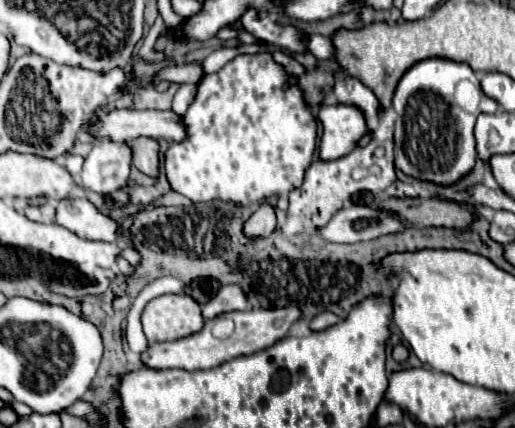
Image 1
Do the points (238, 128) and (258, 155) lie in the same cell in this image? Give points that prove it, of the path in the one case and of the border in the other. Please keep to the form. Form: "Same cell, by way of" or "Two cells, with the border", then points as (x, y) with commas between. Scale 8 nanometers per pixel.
Same cell, by way of (237, 152), (262, 164)

